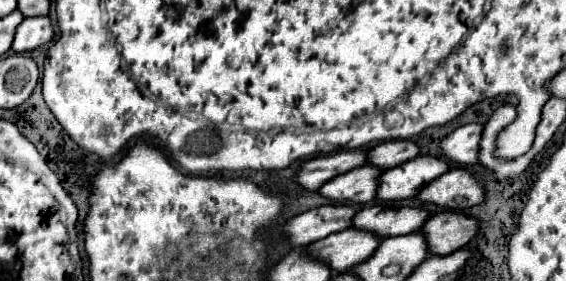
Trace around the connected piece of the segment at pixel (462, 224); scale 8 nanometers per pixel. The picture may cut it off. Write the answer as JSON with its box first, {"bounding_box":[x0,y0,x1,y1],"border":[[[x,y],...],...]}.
{"bounding_box":[418,212,478,256],"border":[[[456,212],[432,214],[418,230],[432,256],[448,256],[464,248],[476,234],[478,220]]]}

